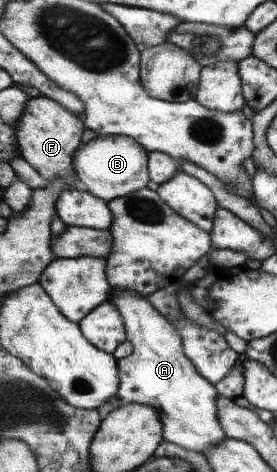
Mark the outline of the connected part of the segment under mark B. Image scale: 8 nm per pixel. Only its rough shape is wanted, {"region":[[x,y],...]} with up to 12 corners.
{"region":[[125,135],[82,143],[77,185],[106,203],[146,188],[148,151]]}

